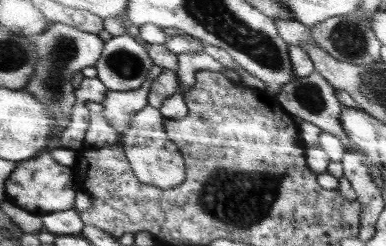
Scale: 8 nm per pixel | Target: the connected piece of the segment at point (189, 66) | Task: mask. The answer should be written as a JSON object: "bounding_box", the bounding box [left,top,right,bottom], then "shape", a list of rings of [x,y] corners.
{"bounding_box":[178,52,227,95],"shape":[[[204,52],[180,53],[178,78],[180,78],[179,89],[182,95],[185,95],[194,86],[196,73],[204,69],[222,72],[227,68]]]}

